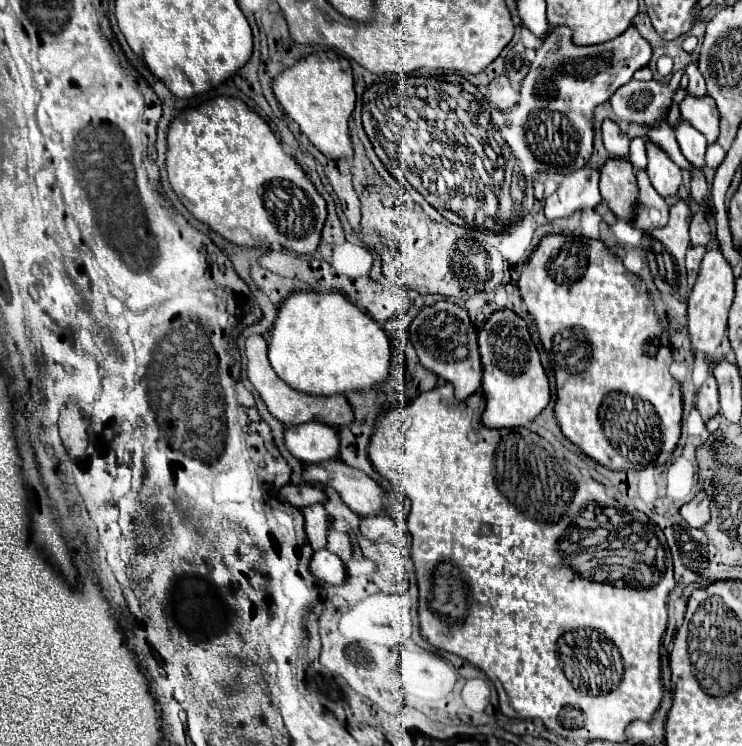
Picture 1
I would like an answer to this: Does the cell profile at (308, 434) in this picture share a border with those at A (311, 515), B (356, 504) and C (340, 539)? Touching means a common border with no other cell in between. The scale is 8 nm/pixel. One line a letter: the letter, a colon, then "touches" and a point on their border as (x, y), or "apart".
A: apart
B: touches (321, 462)
C: apart

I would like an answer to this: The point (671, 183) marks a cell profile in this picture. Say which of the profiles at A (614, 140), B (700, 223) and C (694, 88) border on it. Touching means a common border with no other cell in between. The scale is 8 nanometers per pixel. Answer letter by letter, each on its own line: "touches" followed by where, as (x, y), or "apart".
A: apart
B: apart
C: apart

